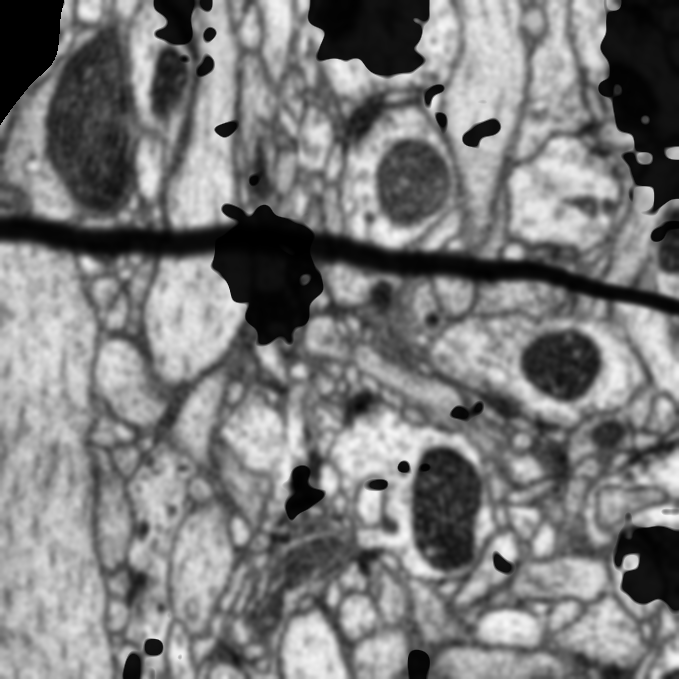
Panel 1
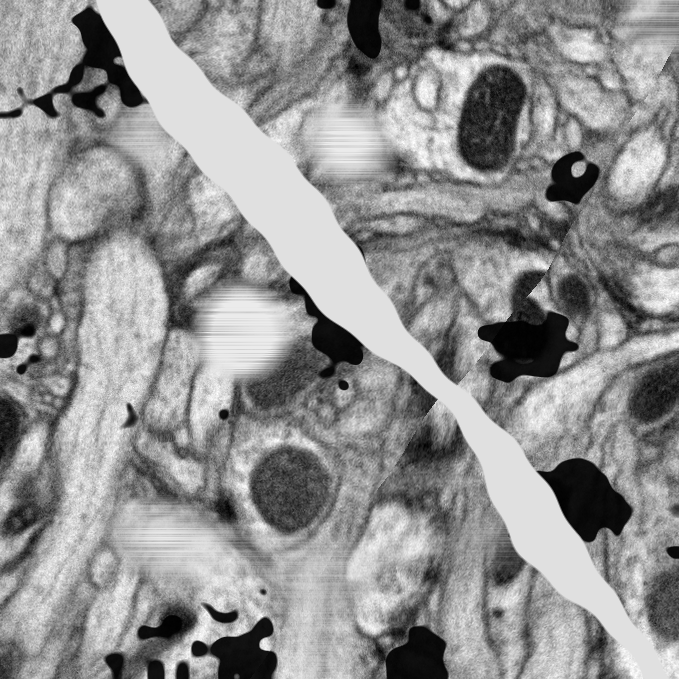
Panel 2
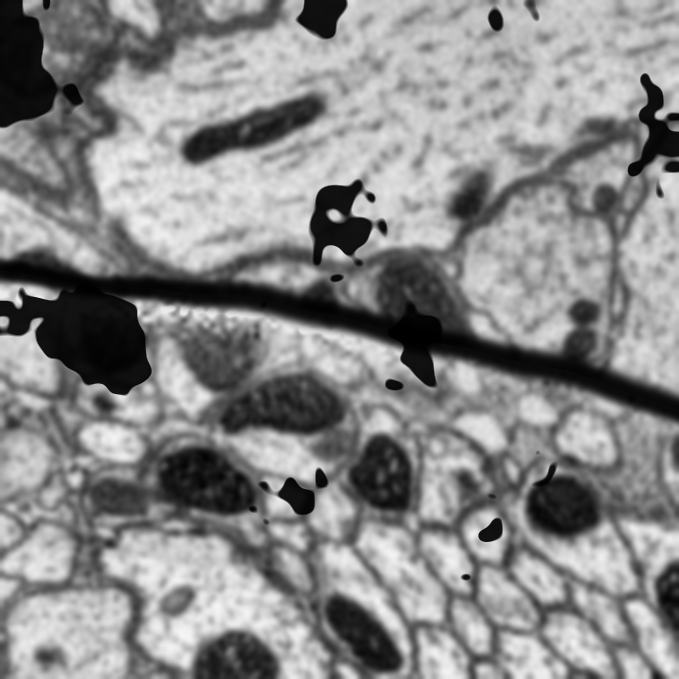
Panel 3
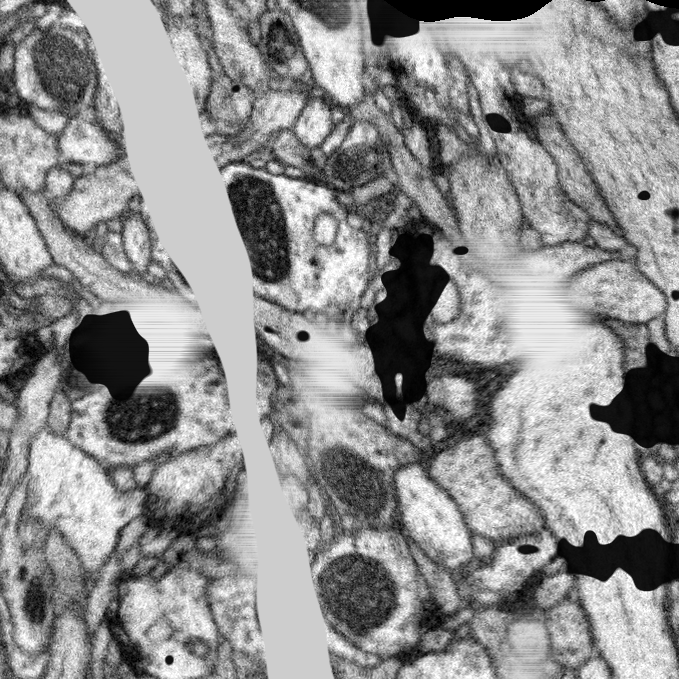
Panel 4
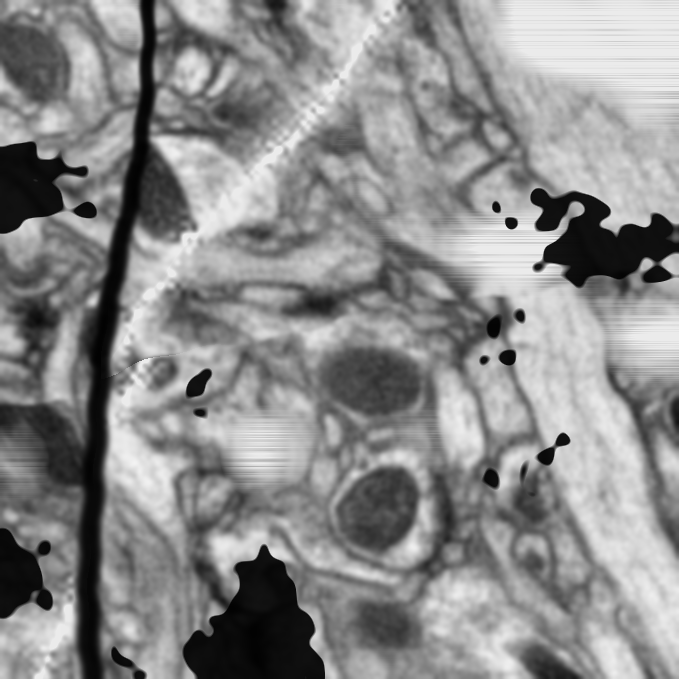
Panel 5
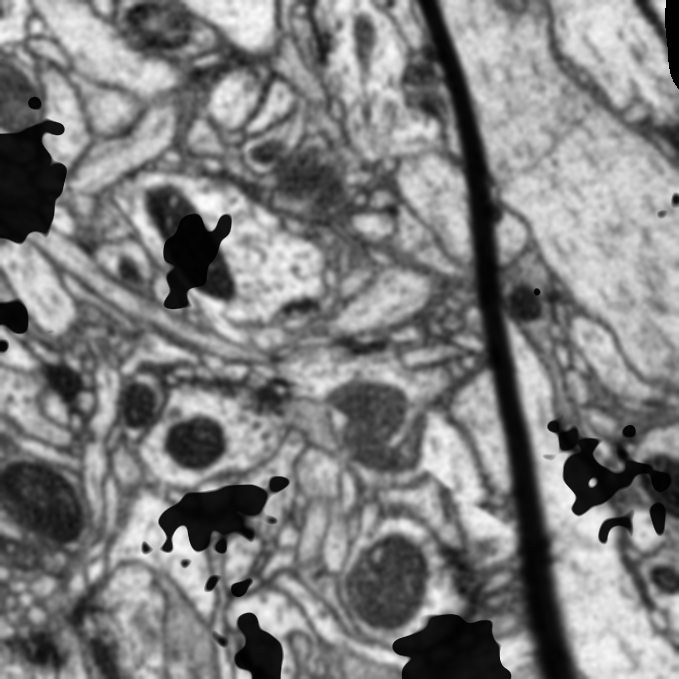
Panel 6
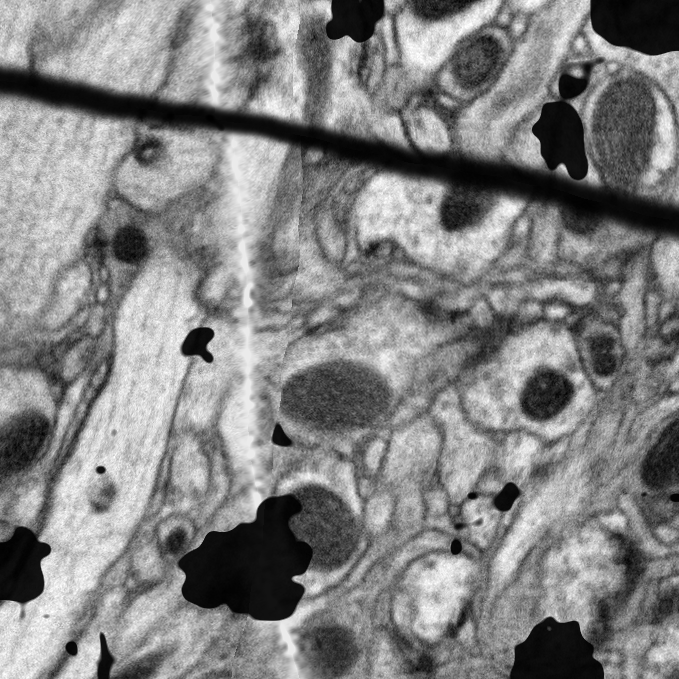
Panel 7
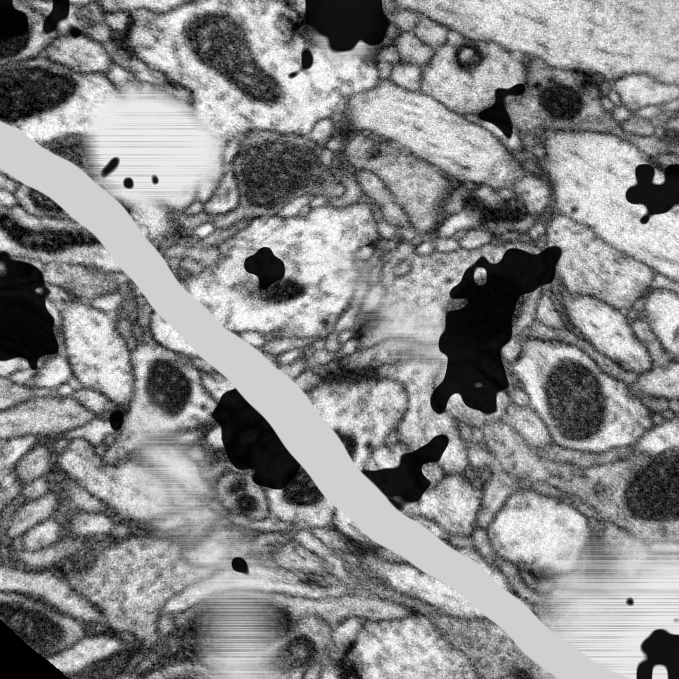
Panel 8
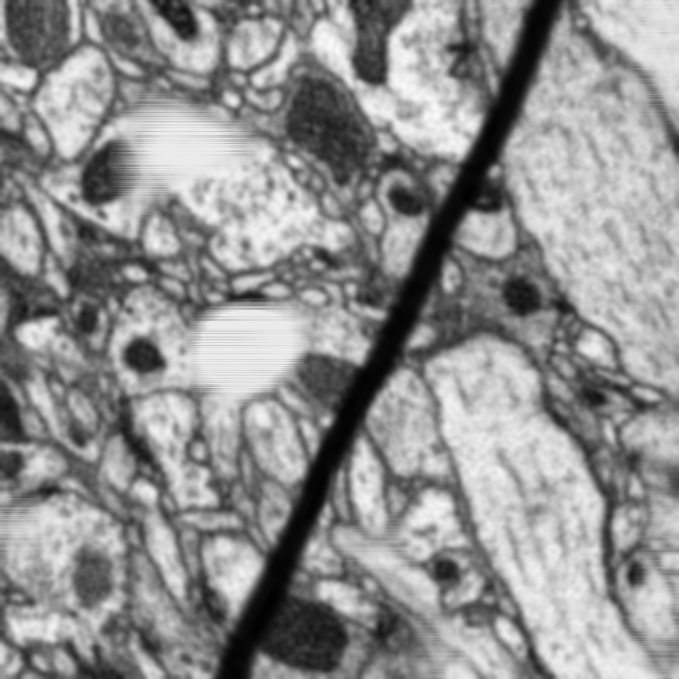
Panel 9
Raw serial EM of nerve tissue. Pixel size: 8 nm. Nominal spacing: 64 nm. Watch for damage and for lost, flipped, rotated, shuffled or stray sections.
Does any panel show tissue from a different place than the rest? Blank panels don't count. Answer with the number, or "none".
3

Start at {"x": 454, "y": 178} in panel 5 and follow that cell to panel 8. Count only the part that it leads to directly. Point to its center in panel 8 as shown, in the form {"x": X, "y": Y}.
{"x": 412, "y": 49}

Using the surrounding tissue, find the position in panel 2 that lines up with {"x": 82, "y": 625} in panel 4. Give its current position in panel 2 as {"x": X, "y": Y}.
{"x": 455, "y": 588}

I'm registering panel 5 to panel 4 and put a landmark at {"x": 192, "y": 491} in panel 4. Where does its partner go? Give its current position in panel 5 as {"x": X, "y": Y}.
{"x": 224, "y": 440}

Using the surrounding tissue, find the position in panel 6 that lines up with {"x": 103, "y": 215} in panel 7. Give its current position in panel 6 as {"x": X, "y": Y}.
{"x": 542, "y": 266}

